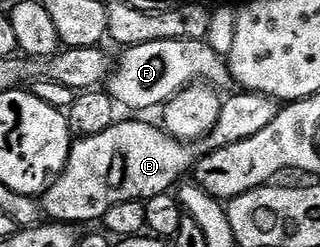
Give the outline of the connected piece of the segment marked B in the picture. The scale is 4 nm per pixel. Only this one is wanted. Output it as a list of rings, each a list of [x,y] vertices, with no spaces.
[[[243,89],[235,93],[237,95],[221,102],[220,116],[212,131],[193,143],[181,142],[159,126],[125,121],[117,121],[113,127],[97,135],[77,138],[66,165],[48,184],[48,190],[42,196],[43,214],[57,223],[85,225],[95,219],[96,222],[103,220],[104,214],[119,203],[147,201],[155,195],[169,194],[173,190],[171,187],[175,188],[185,178],[183,175],[193,170],[199,156],[234,145],[234,141],[254,137],[254,133],[266,129],[280,111],[281,104],[275,99]]]

